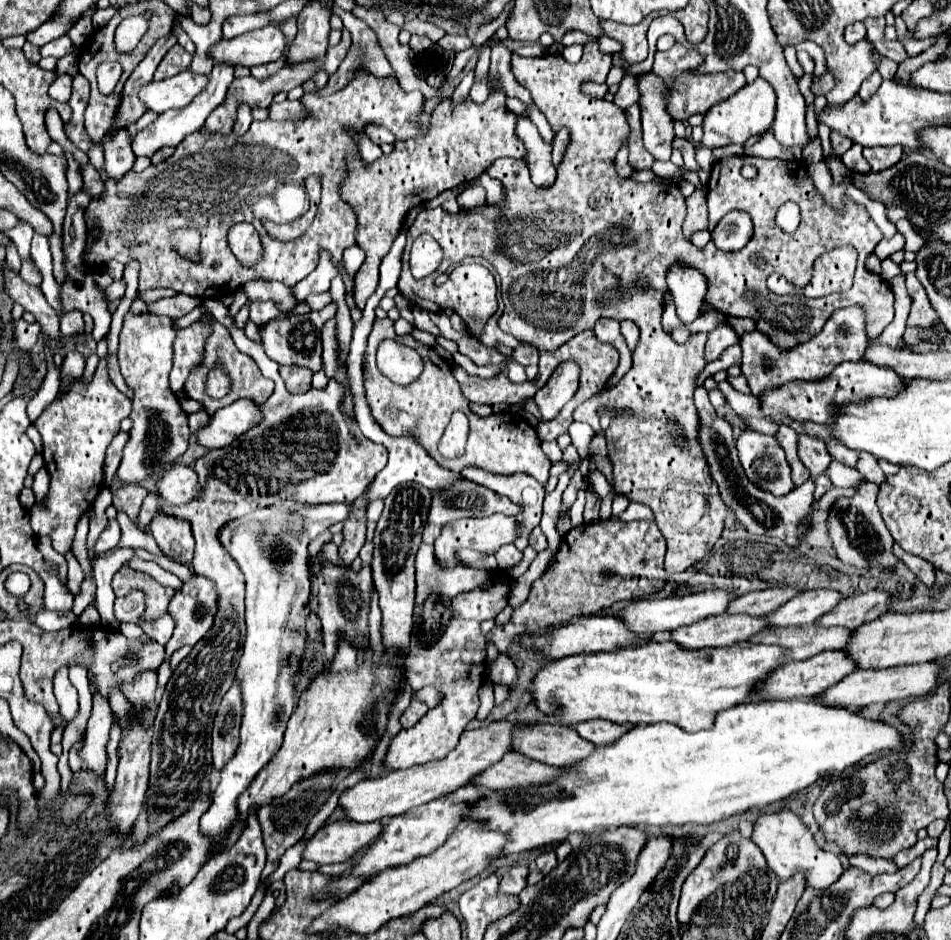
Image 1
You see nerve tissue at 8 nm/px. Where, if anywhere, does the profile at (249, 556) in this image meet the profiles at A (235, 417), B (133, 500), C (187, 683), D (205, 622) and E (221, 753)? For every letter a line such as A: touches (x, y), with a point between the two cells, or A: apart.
A: apart
B: apart
C: touches (242, 571)
D: apart
E: touches (239, 726)

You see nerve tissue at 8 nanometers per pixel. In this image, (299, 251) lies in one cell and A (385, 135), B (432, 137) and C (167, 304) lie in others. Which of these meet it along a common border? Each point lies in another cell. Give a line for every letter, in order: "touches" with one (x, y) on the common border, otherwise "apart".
A: touches (381, 125)
B: touches (343, 200)
C: touches (191, 295)

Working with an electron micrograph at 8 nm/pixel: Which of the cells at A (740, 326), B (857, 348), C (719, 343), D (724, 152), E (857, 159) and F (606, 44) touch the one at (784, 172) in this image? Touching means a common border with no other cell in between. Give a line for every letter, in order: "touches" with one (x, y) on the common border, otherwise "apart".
A: touches (744, 317)
B: touches (819, 330)
C: touches (704, 348)
D: touches (730, 157)
E: apart
F: touches (600, 49)

